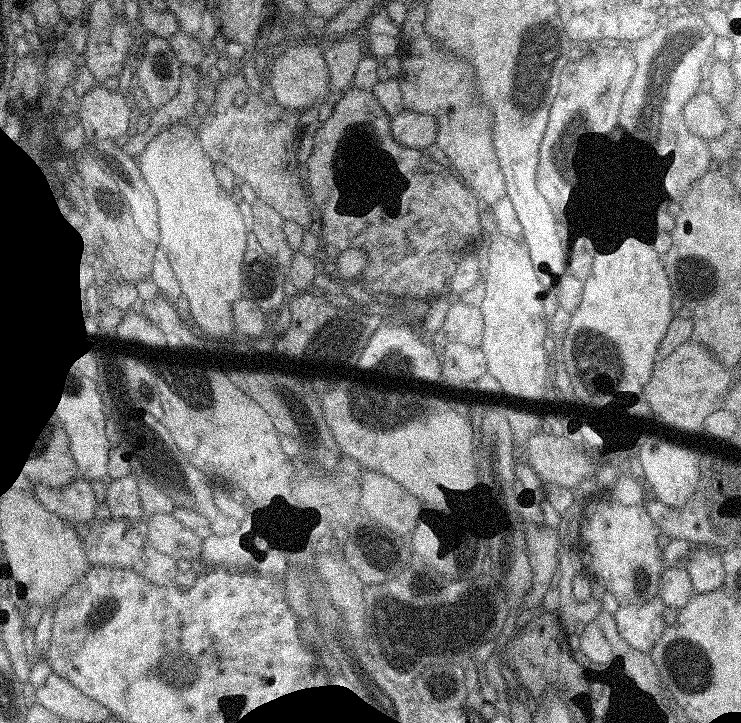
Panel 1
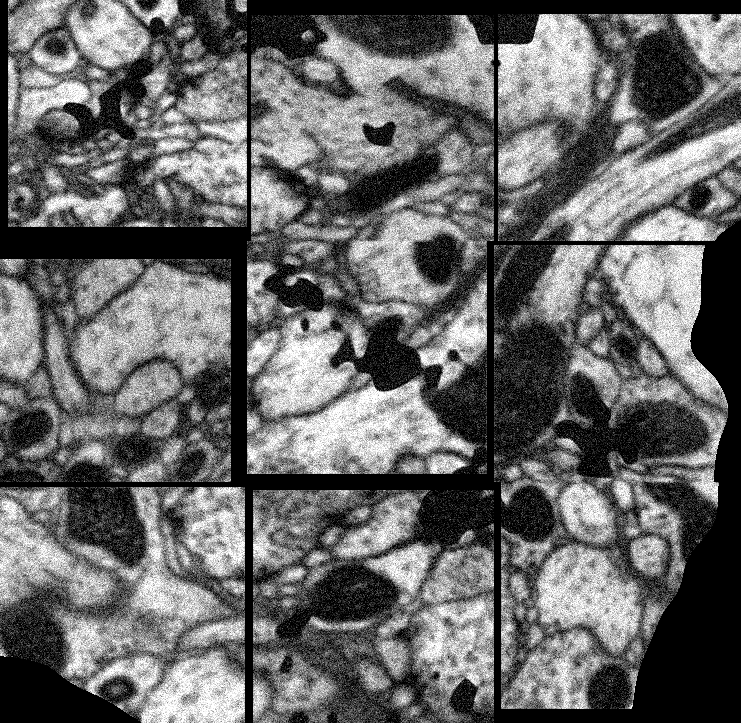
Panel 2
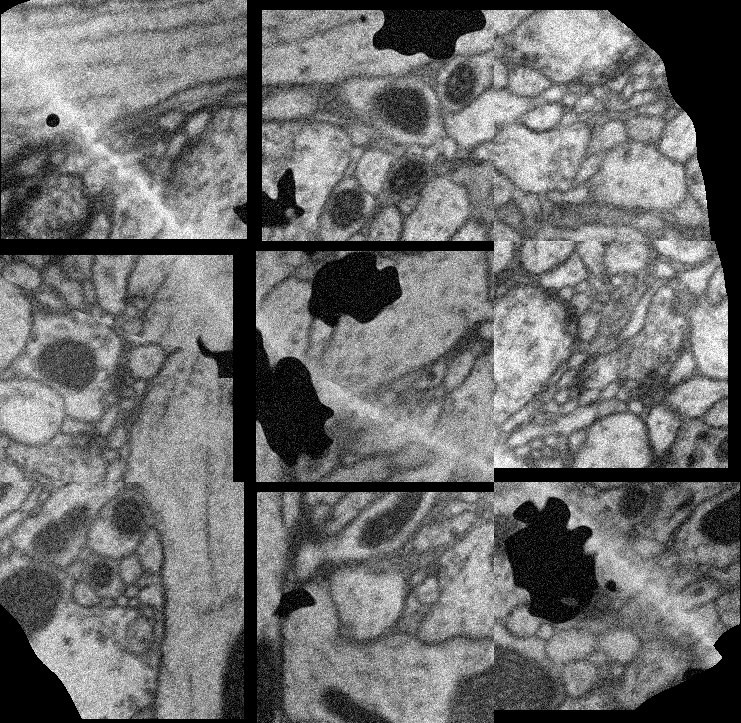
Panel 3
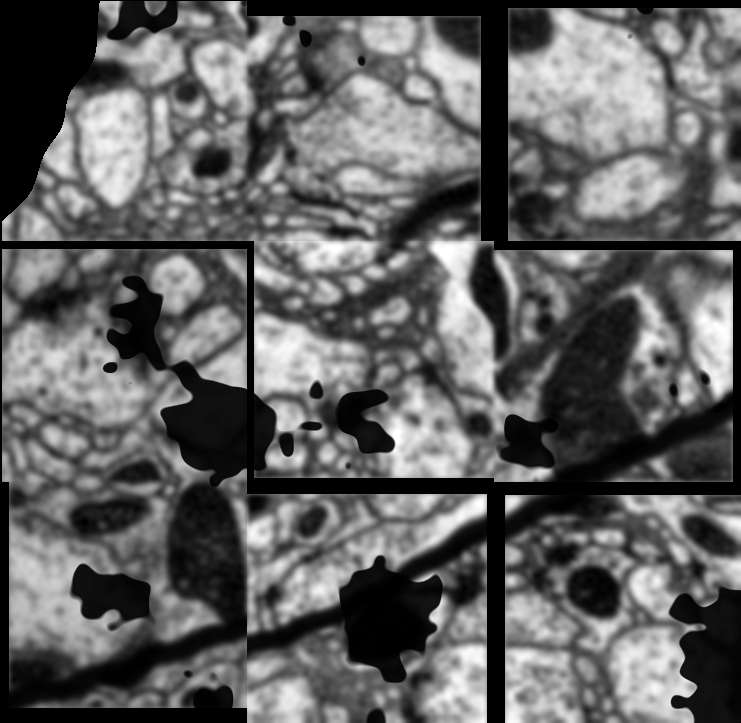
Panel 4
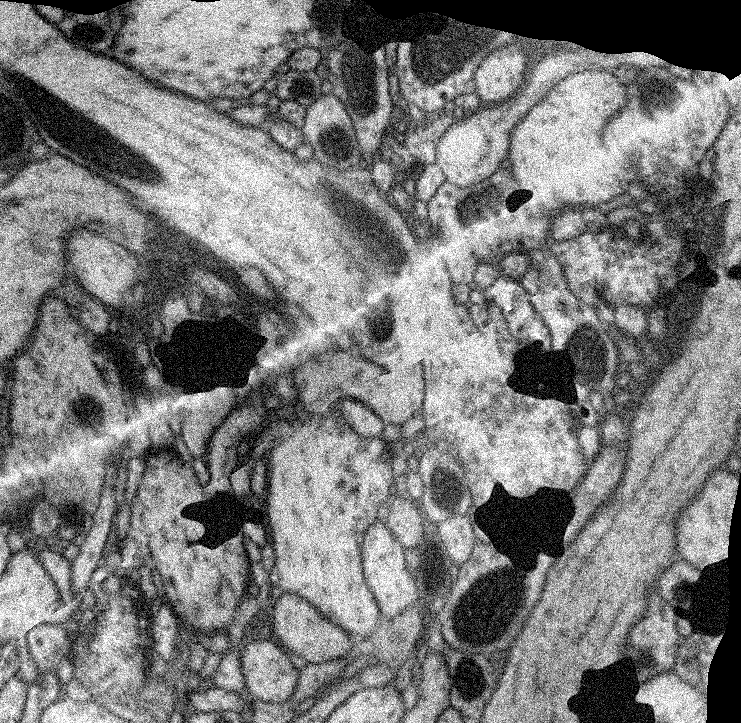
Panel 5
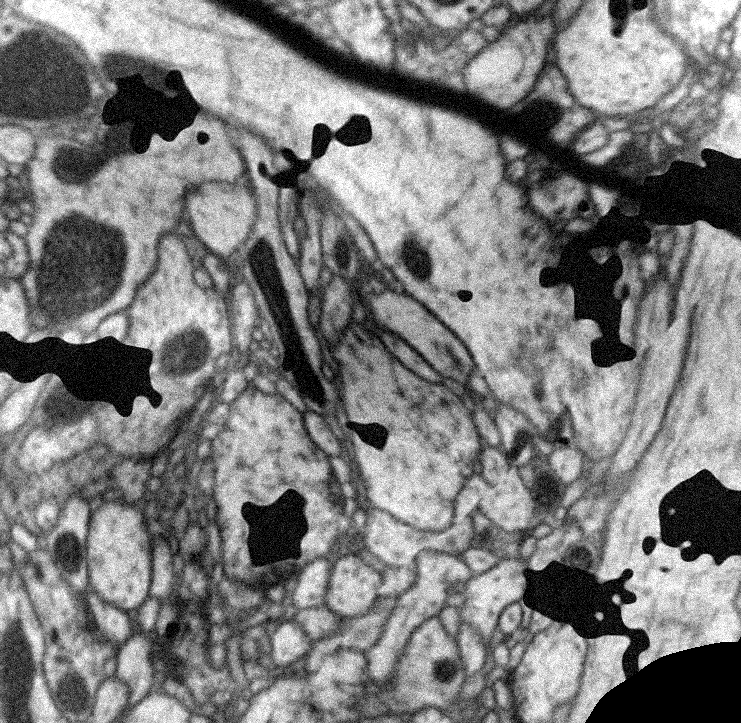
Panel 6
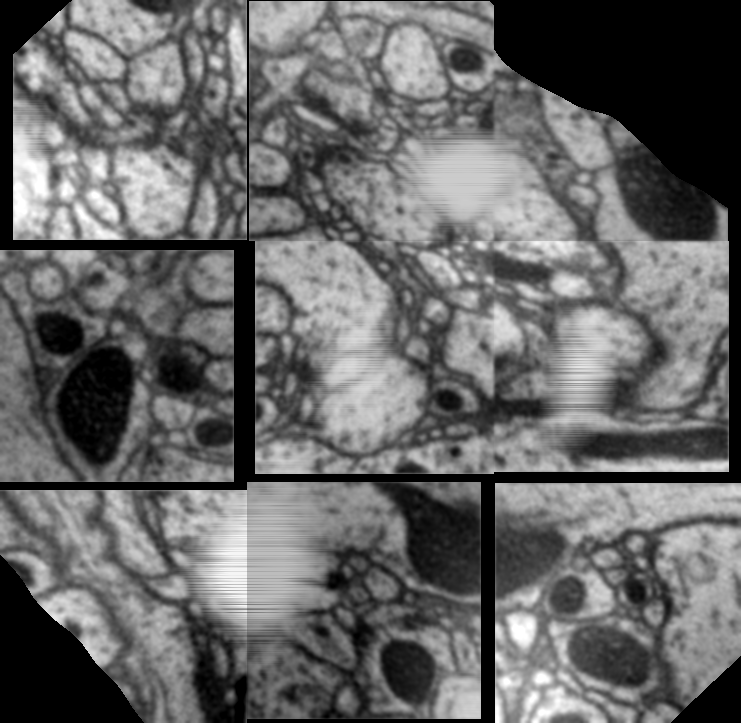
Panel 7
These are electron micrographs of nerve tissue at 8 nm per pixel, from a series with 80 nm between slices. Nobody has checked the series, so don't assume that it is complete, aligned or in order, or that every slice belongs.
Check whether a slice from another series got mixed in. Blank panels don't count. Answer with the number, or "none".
1

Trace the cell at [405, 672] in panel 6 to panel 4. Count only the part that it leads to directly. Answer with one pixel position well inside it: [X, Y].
[40, 259]

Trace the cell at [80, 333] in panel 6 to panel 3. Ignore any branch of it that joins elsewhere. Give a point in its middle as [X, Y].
[567, 645]

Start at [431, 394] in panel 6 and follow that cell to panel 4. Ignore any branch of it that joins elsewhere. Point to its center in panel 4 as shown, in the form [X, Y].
[274, 355]

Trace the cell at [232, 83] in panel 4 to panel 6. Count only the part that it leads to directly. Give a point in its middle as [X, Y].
[120, 562]

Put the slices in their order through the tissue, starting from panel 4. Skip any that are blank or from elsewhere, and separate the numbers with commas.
4, 2, 7, 5, 3, 6

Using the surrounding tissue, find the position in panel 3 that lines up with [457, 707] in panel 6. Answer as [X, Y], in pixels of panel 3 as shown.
[648, 128]

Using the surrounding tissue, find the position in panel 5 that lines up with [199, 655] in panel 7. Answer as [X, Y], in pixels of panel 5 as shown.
[668, 376]

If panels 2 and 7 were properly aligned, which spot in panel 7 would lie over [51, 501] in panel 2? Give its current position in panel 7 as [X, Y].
[52, 367]

